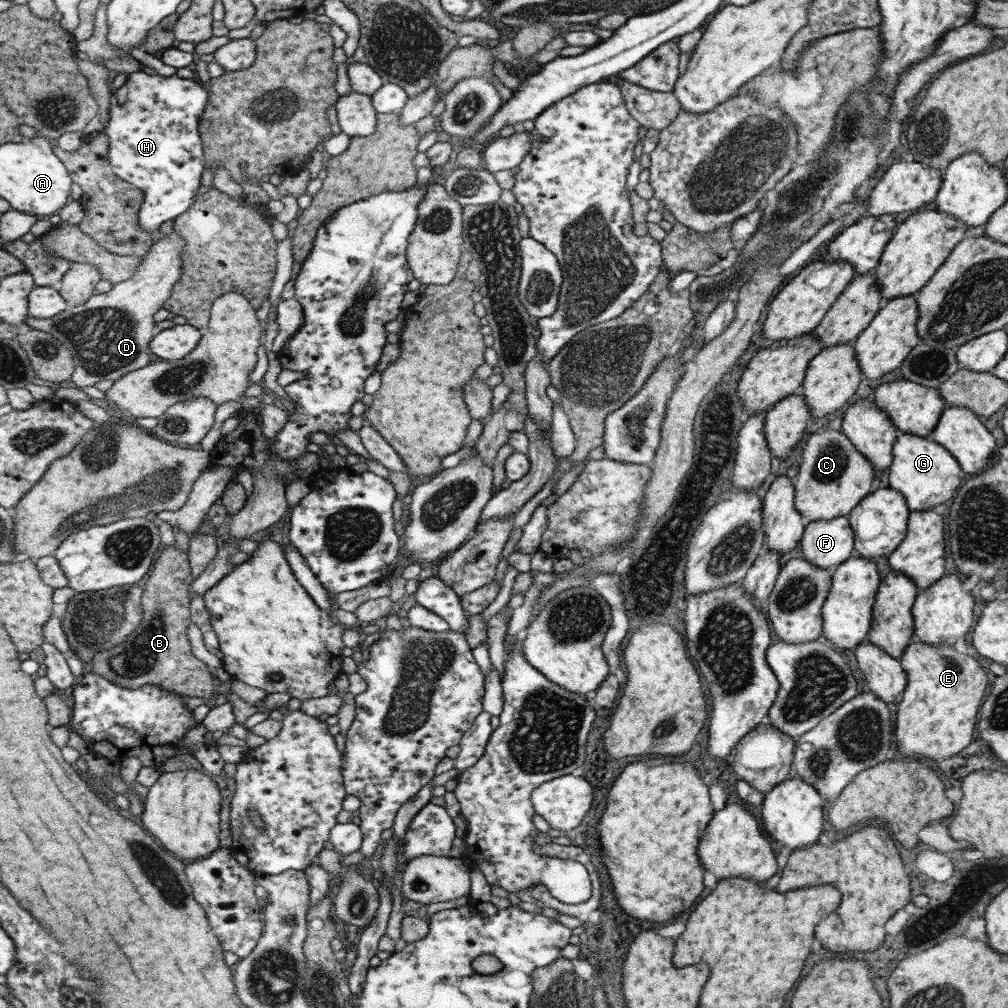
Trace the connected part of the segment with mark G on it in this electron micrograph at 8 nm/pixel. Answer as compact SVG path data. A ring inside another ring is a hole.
M900 432L892 446L892 461L888 466L887 487L903 496L906 507L915 510L934 509L952 498L955 490L964 481L964 472L954 456L928 437Z

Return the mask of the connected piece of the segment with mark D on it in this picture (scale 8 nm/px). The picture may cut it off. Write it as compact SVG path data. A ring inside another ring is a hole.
M171 231L150 245L131 279L113 285L105 294L91 295L81 306L67 307L51 318L28 316L24 328L49 334L61 343L74 362L70 380L78 388L93 386L99 380L118 380L127 372L148 365L154 360L148 346L153 338L153 316L162 309L163 302L181 278L183 245L182 237Z

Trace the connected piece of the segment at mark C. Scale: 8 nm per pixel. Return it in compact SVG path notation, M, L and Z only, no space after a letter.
M820 427L807 438L801 452L801 463L792 478L794 509L804 518L805 523L846 516L869 492L874 475L870 462L854 449L840 430Z

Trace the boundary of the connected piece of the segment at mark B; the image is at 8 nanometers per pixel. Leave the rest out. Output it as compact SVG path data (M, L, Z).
M175 546L163 547L162 549L161 555L153 564L153 570L142 581L142 592L140 593L142 617L137 628L125 636L118 645L94 652L86 669L123 688L136 689L146 684L152 684L183 696L197 696L213 700L215 695L211 683L213 674L209 672L203 662L191 653L187 637L185 637L185 630L190 622L187 604L188 586L192 581L188 552L181 552Z

